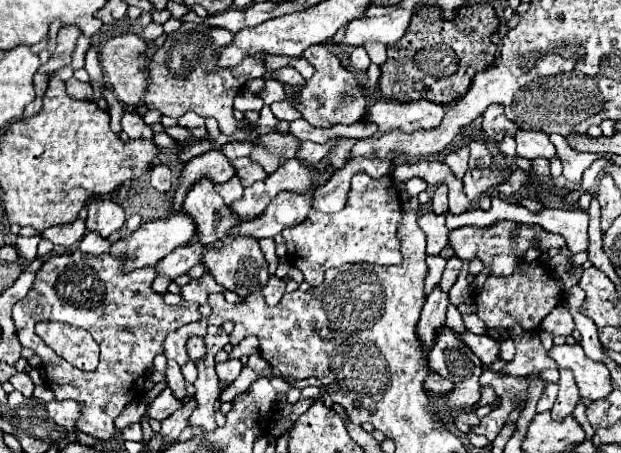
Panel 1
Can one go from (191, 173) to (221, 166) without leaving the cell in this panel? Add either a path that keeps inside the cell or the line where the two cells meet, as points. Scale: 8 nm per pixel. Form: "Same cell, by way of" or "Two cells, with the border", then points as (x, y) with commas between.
Same cell, by way of (206, 161)

